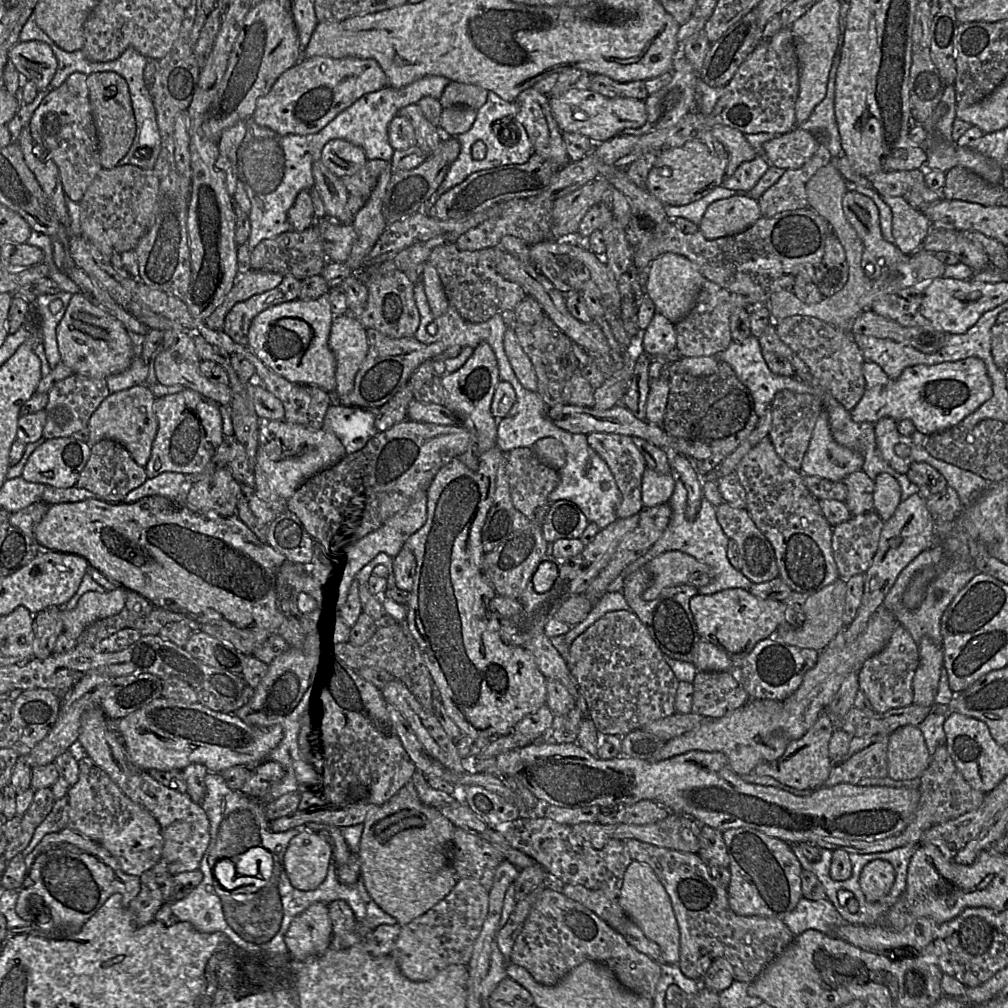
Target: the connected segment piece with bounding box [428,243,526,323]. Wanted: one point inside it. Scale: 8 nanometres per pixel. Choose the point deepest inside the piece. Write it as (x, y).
(473, 287)

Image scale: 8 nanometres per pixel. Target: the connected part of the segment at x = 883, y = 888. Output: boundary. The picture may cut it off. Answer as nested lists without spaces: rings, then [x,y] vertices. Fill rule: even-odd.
[[[873,860],[862,869],[859,883],[865,899],[875,903],[888,895],[894,880],[894,868],[887,861]]]

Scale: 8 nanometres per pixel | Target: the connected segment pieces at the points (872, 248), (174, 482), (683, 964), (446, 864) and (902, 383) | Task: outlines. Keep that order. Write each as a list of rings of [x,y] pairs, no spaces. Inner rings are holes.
[[[847,191],[842,199],[842,208],[848,222],[862,241],[863,254],[861,266],[867,276],[875,277],[876,272],[878,272],[879,276],[882,273],[880,270],[883,267],[907,259],[909,254],[904,254],[894,243],[890,243],[883,238],[880,230],[879,210],[870,197],[856,191]]]
[[[163,472],[148,478],[142,485],[130,491],[123,502],[136,502],[144,497],[159,495],[179,499],[188,485],[189,477],[177,472]]]
[[[621,840],[621,841],[624,842],[625,847],[627,848],[629,855],[633,861],[637,861],[637,862],[640,862],[641,864],[647,865],[655,872],[655,874],[657,875],[657,877],[663,884],[664,888],[666,889],[670,897],[673,911],[674,911],[674,914],[679,926],[679,930],[680,930],[680,958],[679,958],[679,963],[677,966],[686,977],[696,980],[696,981],[701,980],[701,976],[699,972],[699,958],[701,955],[706,955],[712,958],[712,964],[707,970],[707,972],[702,976],[703,986],[717,993],[720,993],[721,991],[730,987],[734,981],[744,982],[744,983],[749,984],[752,981],[754,981],[761,974],[761,972],[771,962],[773,962],[792,942],[794,936],[790,932],[788,926],[781,919],[761,917],[761,916],[741,916],[741,915],[736,914],[731,909],[731,906],[728,902],[726,888],[724,888],[717,880],[715,880],[711,876],[706,863],[702,860],[702,858],[699,856],[698,853],[694,854],[694,853],[685,853],[685,852],[669,850],[669,849],[660,848],[660,847],[653,846],[653,845],[647,844],[641,841],[637,841],[637,840]]]
[[[410,781],[386,803],[374,807],[363,822],[357,857],[360,878],[373,901],[404,926],[425,914],[444,899],[457,882],[451,865],[455,827],[449,819],[433,807],[424,804]]]
[[[975,357],[935,365],[910,366],[905,368],[896,379],[890,378],[882,367],[874,362],[864,362],[862,371],[865,378],[865,391],[861,400],[849,411],[851,419],[855,422],[875,424],[887,417],[897,421],[909,419],[914,423],[916,431],[930,435],[961,423],[993,395],[987,366],[983,360]]]

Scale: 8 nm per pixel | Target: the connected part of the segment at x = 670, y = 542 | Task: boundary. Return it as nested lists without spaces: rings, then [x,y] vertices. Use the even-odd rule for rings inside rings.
[[[675,480],[674,493],[669,502],[672,509],[672,516],[668,527],[646,553],[633,563],[629,564],[622,571],[622,573],[608,586],[608,591],[621,592],[624,580],[628,575],[644,567],[649,561],[668,551],[684,552],[712,568],[714,572],[713,580],[708,585],[697,588],[698,595],[711,595],[732,588],[741,588],[749,591],[753,583],[740,571],[736,570],[728,559],[727,547],[730,539],[723,532],[717,521],[716,507],[706,499],[702,499],[697,517],[693,520],[688,520],[685,513],[687,500],[688,492],[685,485],[683,482]]]

